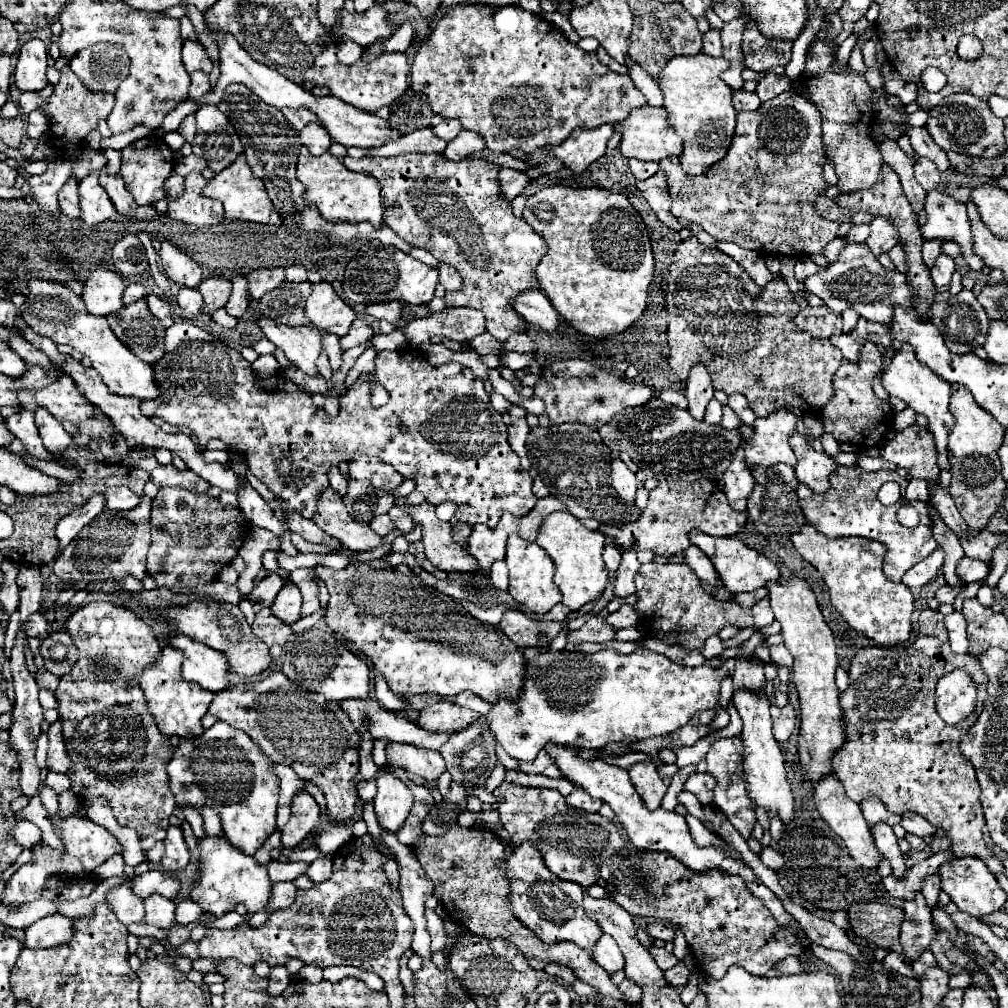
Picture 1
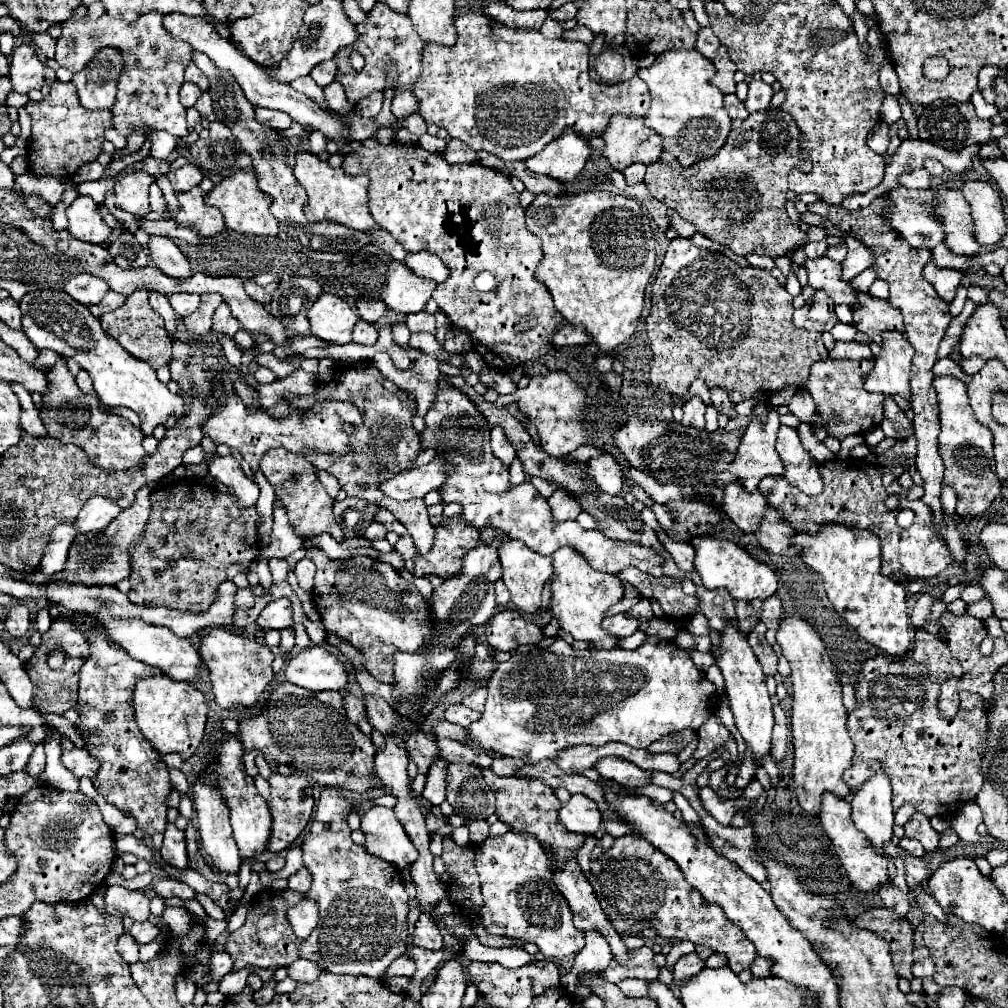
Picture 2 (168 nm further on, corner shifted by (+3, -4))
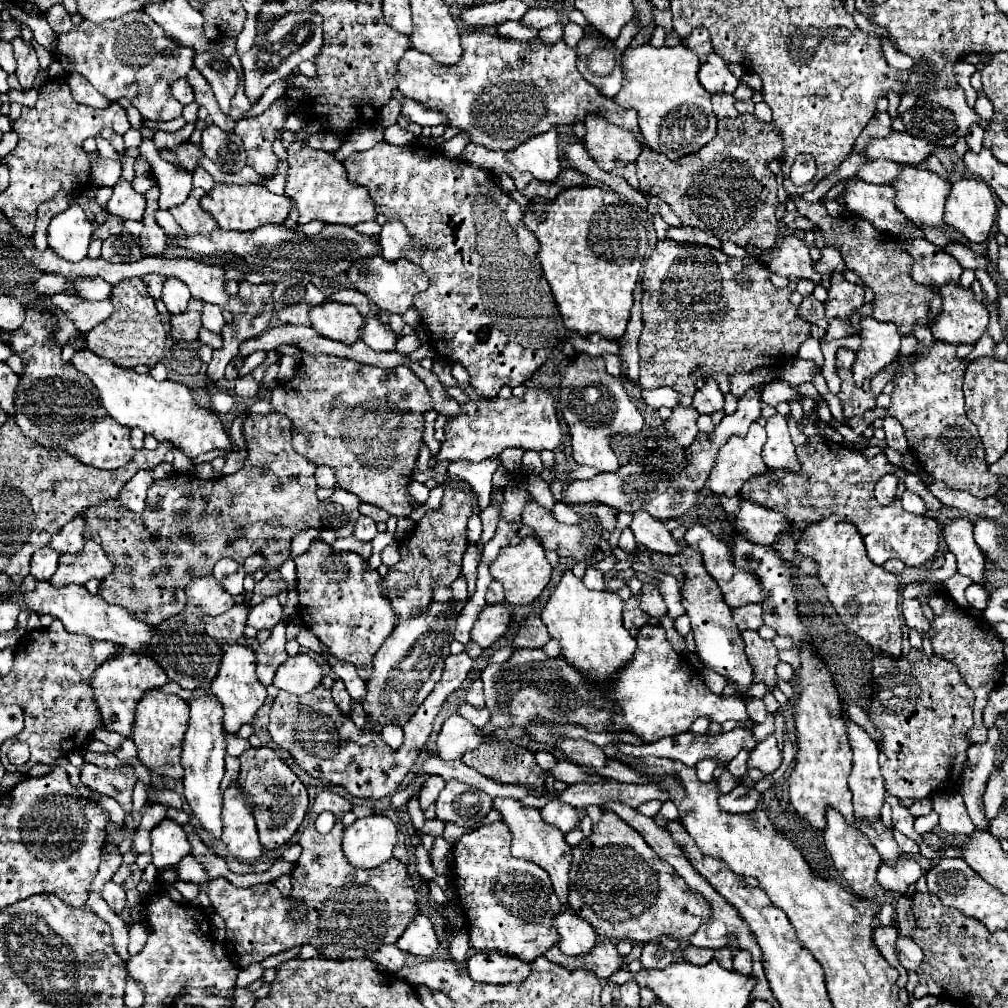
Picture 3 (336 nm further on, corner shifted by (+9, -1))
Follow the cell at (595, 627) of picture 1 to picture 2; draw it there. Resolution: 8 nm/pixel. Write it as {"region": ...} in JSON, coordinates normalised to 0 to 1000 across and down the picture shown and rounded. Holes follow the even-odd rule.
{"region":[[[613,608],[613,610],[599,614],[597,622],[601,622],[601,626],[605,626],[605,628],[611,628],[613,632],[623,632],[629,626],[633,626],[635,616],[631,612],[621,612],[619,608]]]}

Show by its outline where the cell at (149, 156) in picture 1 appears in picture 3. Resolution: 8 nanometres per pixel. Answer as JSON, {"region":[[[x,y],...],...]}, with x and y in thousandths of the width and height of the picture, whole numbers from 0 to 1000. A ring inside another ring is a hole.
{"region":[[[119,177],[117,185],[111,187],[111,194],[105,202],[105,208],[123,218],[141,218],[143,206],[145,206],[143,194],[137,192],[127,179]]]}

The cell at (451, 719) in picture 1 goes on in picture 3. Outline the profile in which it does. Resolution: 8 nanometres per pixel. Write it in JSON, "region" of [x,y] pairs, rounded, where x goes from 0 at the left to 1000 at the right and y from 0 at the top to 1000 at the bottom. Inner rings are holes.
{"region":[[[456,698],[454,708],[460,710],[462,714],[466,714],[470,720],[480,720],[486,712],[486,706],[482,702],[470,702],[466,698]]]}

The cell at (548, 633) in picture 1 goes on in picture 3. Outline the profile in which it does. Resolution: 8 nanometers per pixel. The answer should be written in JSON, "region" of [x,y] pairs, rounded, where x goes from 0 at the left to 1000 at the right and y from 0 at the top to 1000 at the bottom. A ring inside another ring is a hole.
{"region":[[[500,599],[482,601],[478,609],[474,609],[474,617],[468,625],[468,635],[476,643],[486,643],[492,635],[496,635],[508,621],[508,611]]]}

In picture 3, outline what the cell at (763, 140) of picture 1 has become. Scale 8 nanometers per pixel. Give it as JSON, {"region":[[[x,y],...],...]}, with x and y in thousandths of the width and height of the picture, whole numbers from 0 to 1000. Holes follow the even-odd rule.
{"region":[[[734,113],[730,117],[716,117],[712,119],[712,131],[706,141],[702,141],[696,149],[673,157],[663,159],[661,155],[645,149],[643,145],[637,149],[637,153],[631,159],[631,171],[635,179],[635,188],[641,194],[653,194],[661,202],[665,202],[667,210],[677,218],[681,224],[688,224],[698,228],[700,232],[712,236],[712,238],[724,238],[732,244],[748,242],[756,252],[762,252],[770,238],[770,175],[766,169],[762,169],[762,163],[768,159],[774,159],[778,151],[776,135],[772,131],[772,125],[768,121],[754,121],[748,113]]]}

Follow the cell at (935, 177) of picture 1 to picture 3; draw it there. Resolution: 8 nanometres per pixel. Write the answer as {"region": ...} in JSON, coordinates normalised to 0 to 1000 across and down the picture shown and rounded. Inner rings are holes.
{"region":[[[863,159],[851,169],[851,177],[861,183],[885,183],[893,175],[895,165],[885,159]]]}

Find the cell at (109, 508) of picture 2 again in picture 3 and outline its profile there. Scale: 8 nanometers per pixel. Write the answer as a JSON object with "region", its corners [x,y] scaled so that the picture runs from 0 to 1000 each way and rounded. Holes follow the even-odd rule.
{"region":[[[81,512],[71,514],[52,536],[48,542],[54,542],[54,546],[58,546],[60,550],[65,548],[79,548],[83,542],[83,522],[85,516]]]}

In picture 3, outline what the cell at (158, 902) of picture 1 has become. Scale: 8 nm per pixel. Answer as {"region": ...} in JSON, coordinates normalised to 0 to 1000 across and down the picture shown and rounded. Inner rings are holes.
{"region":[[[107,875],[107,877],[101,881],[101,891],[107,895],[107,899],[109,899],[115,907],[119,907],[121,903],[127,901],[127,893],[125,893],[123,881],[115,879],[113,875]]]}

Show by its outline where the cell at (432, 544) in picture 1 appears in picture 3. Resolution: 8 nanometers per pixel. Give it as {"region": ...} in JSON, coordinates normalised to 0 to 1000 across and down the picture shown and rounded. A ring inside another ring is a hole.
{"region":[[[300,349],[294,373],[286,381],[278,379],[270,387],[268,401],[270,407],[290,417],[292,446],[313,462],[327,462],[333,470],[335,484],[353,490],[359,498],[383,506],[387,512],[407,514],[411,502],[409,492],[405,490],[405,482],[409,480],[415,442],[421,427],[419,411],[431,403],[419,377],[413,375],[405,365],[395,363],[393,367],[379,367],[345,355]]]}

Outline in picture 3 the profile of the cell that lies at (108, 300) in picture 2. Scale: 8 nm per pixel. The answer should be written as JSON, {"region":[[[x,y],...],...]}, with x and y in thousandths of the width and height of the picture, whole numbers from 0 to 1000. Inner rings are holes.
{"region":[[[56,292],[50,298],[58,306],[62,306],[63,310],[69,312],[69,315],[73,317],[75,325],[79,325],[79,329],[89,329],[97,319],[105,317],[113,308],[109,296],[99,298],[99,300],[87,300],[73,292]]]}

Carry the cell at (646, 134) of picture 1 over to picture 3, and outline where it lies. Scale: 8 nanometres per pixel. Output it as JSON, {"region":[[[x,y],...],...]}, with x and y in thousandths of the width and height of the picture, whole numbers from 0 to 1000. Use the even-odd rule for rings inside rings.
{"region":[[[585,113],[581,117],[581,135],[579,145],[593,165],[601,171],[617,167],[623,161],[629,161],[637,151],[637,141],[627,129],[619,129],[597,117],[595,113]]]}

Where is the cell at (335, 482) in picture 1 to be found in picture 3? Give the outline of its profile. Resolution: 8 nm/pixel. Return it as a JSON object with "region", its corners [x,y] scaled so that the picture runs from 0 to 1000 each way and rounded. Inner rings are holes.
{"region":[[[323,462],[313,464],[313,478],[315,478],[317,484],[329,484],[329,482],[333,482],[331,466],[329,464],[323,464]]]}

